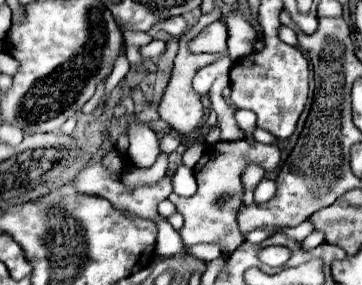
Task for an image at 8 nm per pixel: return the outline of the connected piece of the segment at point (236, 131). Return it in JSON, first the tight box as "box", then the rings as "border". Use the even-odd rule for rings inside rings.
{"box":[209,76,244,142],"border":[[[219,76],[216,80],[224,80],[214,81],[209,92],[212,108],[214,108],[214,112],[218,114],[220,140],[222,140],[222,142],[236,142],[236,140],[242,140],[244,134],[242,134],[242,130],[238,128],[236,118],[234,118],[236,108],[228,106],[222,96],[222,90],[229,85],[229,76]]]}

